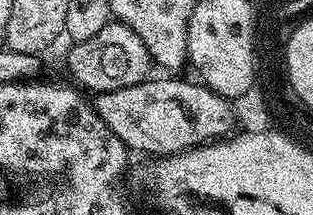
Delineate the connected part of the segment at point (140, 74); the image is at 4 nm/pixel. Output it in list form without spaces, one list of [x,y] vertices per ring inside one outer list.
[[[110,22],[103,26],[103,30],[99,30],[99,34],[70,43],[68,46],[70,48],[65,56],[65,64],[69,67],[70,74],[74,76],[72,79],[82,89],[90,88],[90,93],[93,94],[135,86],[150,79],[149,68],[154,67],[147,46],[143,46],[139,34],[135,34],[135,30],[131,30],[126,24]]]

